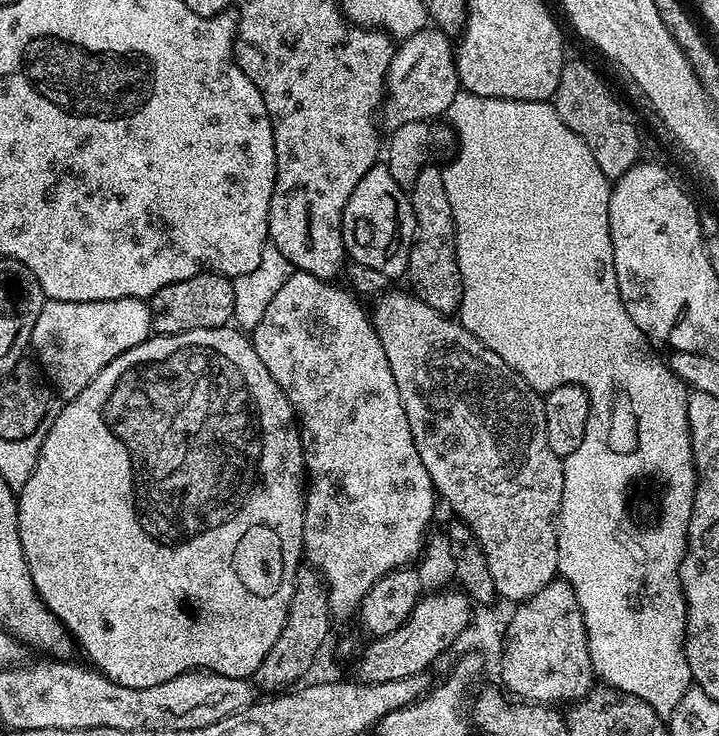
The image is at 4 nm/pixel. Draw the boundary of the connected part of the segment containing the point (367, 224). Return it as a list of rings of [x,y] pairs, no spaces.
[[[377,162],[366,172],[362,182],[354,186],[340,229],[351,263],[368,266],[389,278],[403,277],[407,273],[412,242],[416,238],[416,219],[409,193],[394,182],[387,163]]]

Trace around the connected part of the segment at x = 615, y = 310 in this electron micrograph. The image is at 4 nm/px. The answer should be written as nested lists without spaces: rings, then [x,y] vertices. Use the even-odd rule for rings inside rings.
[[[461,90],[457,92],[454,102],[449,106],[446,120],[454,133],[455,152],[457,151],[456,157],[448,165],[443,165],[442,171],[446,182],[446,198],[450,198],[450,210],[454,210],[456,257],[464,287],[458,309],[458,323],[470,335],[478,338],[482,346],[494,350],[494,354],[498,354],[498,358],[502,358],[506,366],[513,368],[535,392],[547,394],[553,388],[563,384],[577,384],[579,388],[585,388],[588,391],[590,414],[586,422],[584,441],[582,446],[578,446],[578,450],[574,450],[574,454],[563,457],[564,489],[556,526],[558,569],[563,579],[567,580],[568,585],[574,590],[584,614],[593,673],[599,679],[601,676],[604,679],[601,681],[607,687],[617,688],[619,692],[642,698],[642,702],[650,705],[657,715],[667,718],[678,706],[678,702],[682,702],[682,694],[686,694],[693,683],[688,659],[684,653],[688,604],[684,600],[684,591],[680,585],[680,567],[688,549],[688,527],[692,517],[692,503],[696,497],[696,464],[692,460],[692,439],[688,425],[689,389],[684,381],[672,373],[663,359],[655,360],[654,357],[648,356],[647,350],[644,349],[644,344],[646,345],[644,333],[638,330],[638,326],[634,326],[630,314],[626,314],[626,306],[620,301],[614,246],[610,238],[610,222],[608,221],[608,203],[612,197],[610,181],[602,174],[598,162],[594,162],[594,154],[590,154],[586,142],[582,142],[582,138],[578,138],[578,134],[574,134],[574,130],[570,130],[566,122],[562,122],[555,107],[542,100],[486,98]],[[655,471],[665,473],[670,481],[667,507],[658,512],[660,521],[649,532],[639,532],[628,517],[628,487],[643,476],[644,479],[652,477]]]

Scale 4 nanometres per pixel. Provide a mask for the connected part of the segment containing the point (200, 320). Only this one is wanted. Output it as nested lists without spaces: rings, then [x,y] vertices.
[[[200,272],[194,278],[164,286],[150,298],[152,332],[158,336],[173,336],[190,330],[222,328],[234,314],[234,286],[229,277],[219,272]]]

